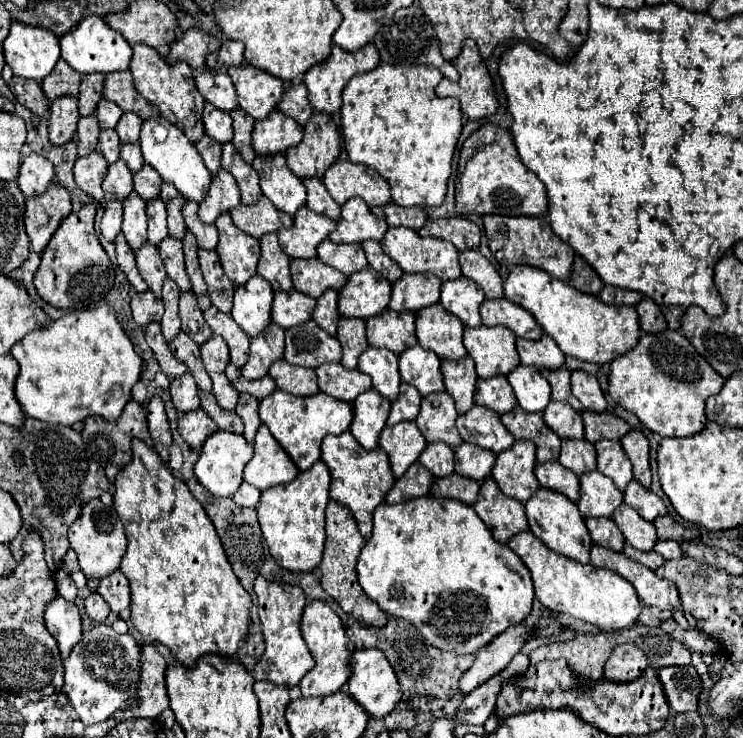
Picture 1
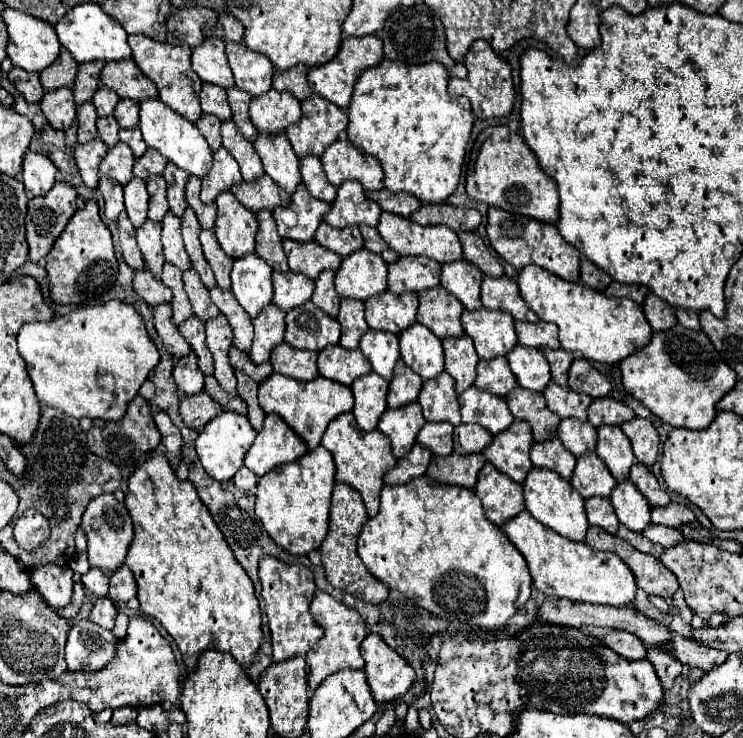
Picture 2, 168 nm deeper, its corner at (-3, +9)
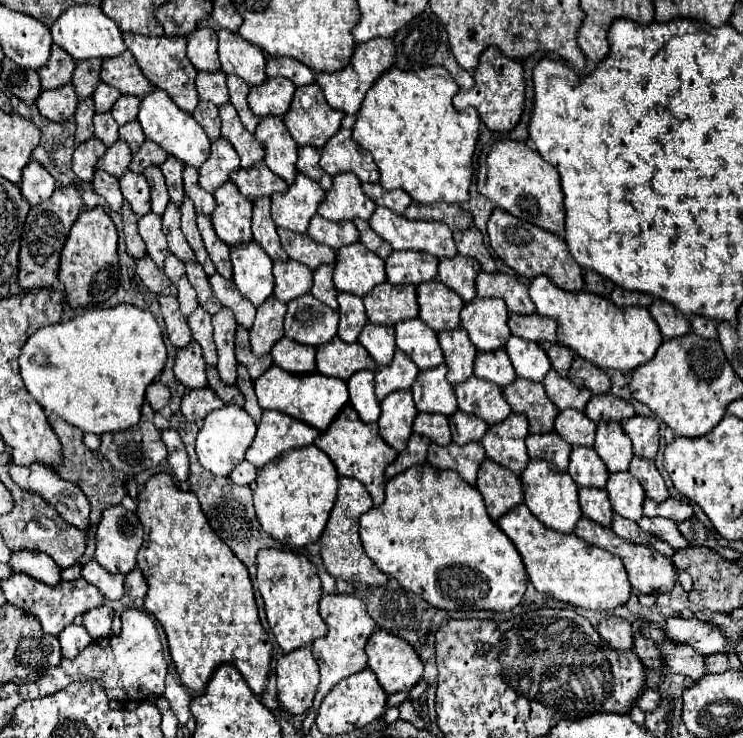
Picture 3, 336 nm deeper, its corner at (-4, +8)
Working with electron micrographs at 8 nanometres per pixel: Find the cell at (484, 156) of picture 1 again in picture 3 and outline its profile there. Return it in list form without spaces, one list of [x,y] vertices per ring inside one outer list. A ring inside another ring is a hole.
[[[495,139],[489,145],[485,179],[477,183],[481,195],[485,195],[495,207],[507,213],[535,223],[551,233],[565,233],[565,211],[563,211],[563,191],[559,185],[559,175],[553,165],[543,161],[543,157],[527,143],[513,139]]]

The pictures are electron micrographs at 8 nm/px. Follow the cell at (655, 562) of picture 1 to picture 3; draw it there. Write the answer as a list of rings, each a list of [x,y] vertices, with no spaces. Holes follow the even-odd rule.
[[[613,515],[613,525],[611,525],[611,529],[613,529],[619,537],[623,537],[623,539],[627,539],[627,541],[631,541],[631,543],[637,543],[637,545],[645,545],[645,547],[649,547],[649,549],[655,549],[655,551],[663,553],[665,557],[671,557],[671,555],[675,553],[665,541],[661,541],[661,539],[649,535],[649,533],[643,533],[643,529],[639,529],[639,525],[637,525],[635,521],[629,521],[629,519],[623,519],[623,517],[619,517],[619,515]]]

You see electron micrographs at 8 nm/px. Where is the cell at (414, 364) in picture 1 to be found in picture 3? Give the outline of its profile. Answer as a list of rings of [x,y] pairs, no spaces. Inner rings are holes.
[[[419,317],[401,321],[395,325],[397,347],[419,367],[419,371],[443,365],[443,351],[437,341],[437,333],[427,327]]]

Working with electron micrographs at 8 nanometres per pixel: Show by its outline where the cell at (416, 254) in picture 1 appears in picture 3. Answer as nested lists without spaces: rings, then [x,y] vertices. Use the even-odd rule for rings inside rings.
[[[377,207],[369,225],[395,251],[423,251],[435,257],[455,257],[457,247],[447,225],[437,221],[409,221],[387,207]]]

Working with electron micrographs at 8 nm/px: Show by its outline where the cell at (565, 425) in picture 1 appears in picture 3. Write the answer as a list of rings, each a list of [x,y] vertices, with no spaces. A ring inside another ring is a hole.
[[[555,369],[547,373],[547,377],[543,379],[543,385],[545,385],[547,397],[557,405],[559,411],[565,411],[565,409],[585,411],[585,405],[593,395],[589,389],[579,389],[571,385],[571,381],[563,379],[559,373],[555,373]]]

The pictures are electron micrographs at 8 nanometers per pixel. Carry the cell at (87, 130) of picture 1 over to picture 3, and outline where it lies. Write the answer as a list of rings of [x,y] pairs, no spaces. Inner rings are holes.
[[[89,97],[89,99],[79,101],[77,113],[75,113],[75,119],[77,119],[75,141],[77,141],[77,143],[83,143],[83,141],[87,141],[87,139],[93,137],[93,115],[95,115],[93,99]]]

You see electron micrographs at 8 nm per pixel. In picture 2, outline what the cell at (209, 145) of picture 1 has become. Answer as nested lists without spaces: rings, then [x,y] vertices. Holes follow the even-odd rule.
[[[204,114],[198,122],[196,122],[196,126],[198,126],[198,130],[204,134],[204,138],[206,138],[206,142],[210,144],[210,148],[216,152],[222,144],[220,144],[220,120],[216,118],[216,116],[210,116],[210,114]]]

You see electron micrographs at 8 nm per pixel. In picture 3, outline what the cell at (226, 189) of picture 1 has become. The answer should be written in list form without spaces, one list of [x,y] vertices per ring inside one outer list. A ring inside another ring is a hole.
[[[219,137],[211,143],[211,155],[205,165],[199,167],[199,185],[215,193],[223,183],[229,181],[229,175],[239,169],[239,155],[229,141]]]

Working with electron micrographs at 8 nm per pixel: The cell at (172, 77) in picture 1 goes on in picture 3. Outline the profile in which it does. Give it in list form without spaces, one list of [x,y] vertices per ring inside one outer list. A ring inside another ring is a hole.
[[[127,33],[125,45],[133,53],[133,57],[137,59],[137,63],[139,63],[141,71],[147,75],[147,79],[155,87],[163,89],[179,109],[183,109],[187,113],[193,113],[197,109],[197,103],[199,103],[197,91],[195,91],[197,69],[193,67],[193,63],[185,55],[187,53],[187,39],[185,37],[165,37],[165,35],[163,37],[147,37],[147,35]]]

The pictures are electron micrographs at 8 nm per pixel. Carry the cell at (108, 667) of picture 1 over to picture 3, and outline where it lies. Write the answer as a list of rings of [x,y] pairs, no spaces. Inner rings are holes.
[[[69,625],[67,629],[63,629],[63,633],[59,633],[59,641],[61,641],[61,653],[67,659],[77,657],[85,647],[93,643],[91,635],[83,625]]]

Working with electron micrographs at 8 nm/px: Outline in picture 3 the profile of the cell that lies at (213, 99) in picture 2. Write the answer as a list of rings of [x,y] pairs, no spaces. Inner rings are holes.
[[[219,71],[219,73],[199,73],[197,75],[197,93],[203,101],[209,101],[217,107],[223,107],[229,103],[229,91],[227,91],[227,85],[225,85],[225,73]]]

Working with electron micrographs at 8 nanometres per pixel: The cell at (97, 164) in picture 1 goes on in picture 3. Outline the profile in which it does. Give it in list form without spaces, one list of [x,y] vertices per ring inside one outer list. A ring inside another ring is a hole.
[[[95,137],[85,141],[85,143],[79,143],[79,147],[73,153],[73,173],[81,181],[91,183],[93,181],[93,173],[95,173],[95,165],[103,157],[105,151],[107,151],[107,147]]]

